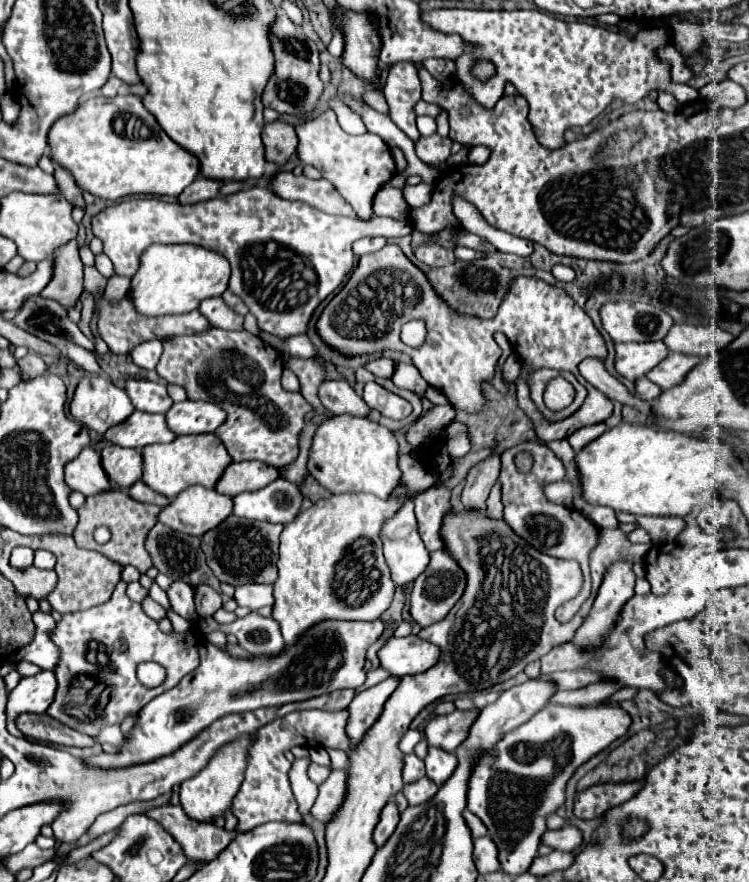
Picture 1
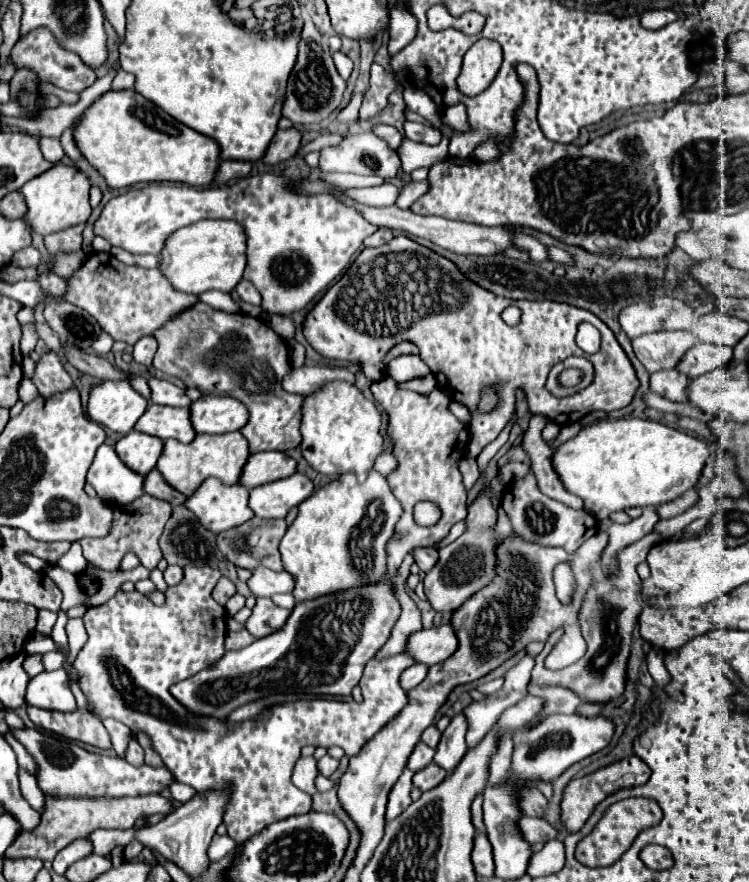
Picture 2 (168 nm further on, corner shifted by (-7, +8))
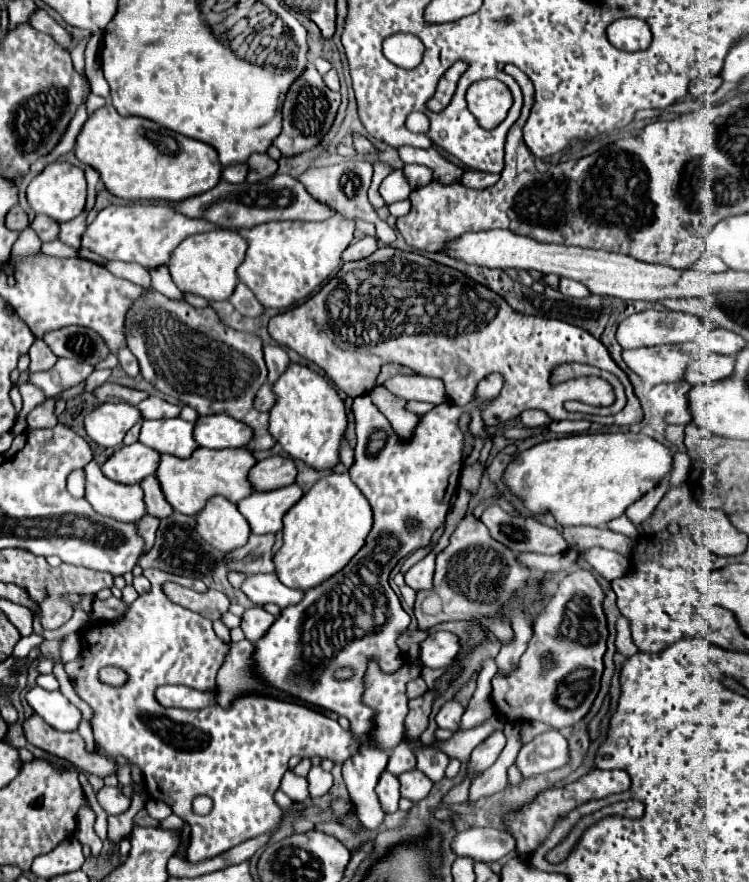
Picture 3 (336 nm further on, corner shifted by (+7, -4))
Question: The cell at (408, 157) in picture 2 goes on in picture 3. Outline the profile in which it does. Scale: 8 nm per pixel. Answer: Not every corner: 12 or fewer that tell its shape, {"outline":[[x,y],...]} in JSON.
{"outline":[[402,168],[392,170],[380,184],[386,204],[404,200],[412,188]]}

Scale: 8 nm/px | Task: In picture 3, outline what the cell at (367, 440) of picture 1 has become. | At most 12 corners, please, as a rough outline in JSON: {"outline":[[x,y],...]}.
{"outline":[[290,364],[270,434],[290,458],[334,470],[348,426],[336,388]]}

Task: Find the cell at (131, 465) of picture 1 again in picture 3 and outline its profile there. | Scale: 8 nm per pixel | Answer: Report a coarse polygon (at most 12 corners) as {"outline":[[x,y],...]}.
{"outline":[[140,442],[118,448],[106,478],[138,484],[158,468],[160,454]]}

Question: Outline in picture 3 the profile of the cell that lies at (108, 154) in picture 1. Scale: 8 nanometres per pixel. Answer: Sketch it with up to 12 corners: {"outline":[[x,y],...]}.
{"outline":[[112,104],[74,154],[124,200],[186,200],[222,172],[208,144]]}

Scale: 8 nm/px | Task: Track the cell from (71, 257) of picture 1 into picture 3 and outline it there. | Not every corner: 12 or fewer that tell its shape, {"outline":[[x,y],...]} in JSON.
{"outline":[[36,216],[34,232],[42,242],[58,240],[60,224],[48,216]]}

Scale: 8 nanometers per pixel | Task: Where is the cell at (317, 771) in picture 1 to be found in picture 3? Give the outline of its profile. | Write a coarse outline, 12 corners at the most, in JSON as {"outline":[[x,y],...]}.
{"outline":[[312,766],[306,778],[312,798],[326,794],[332,774]]}

